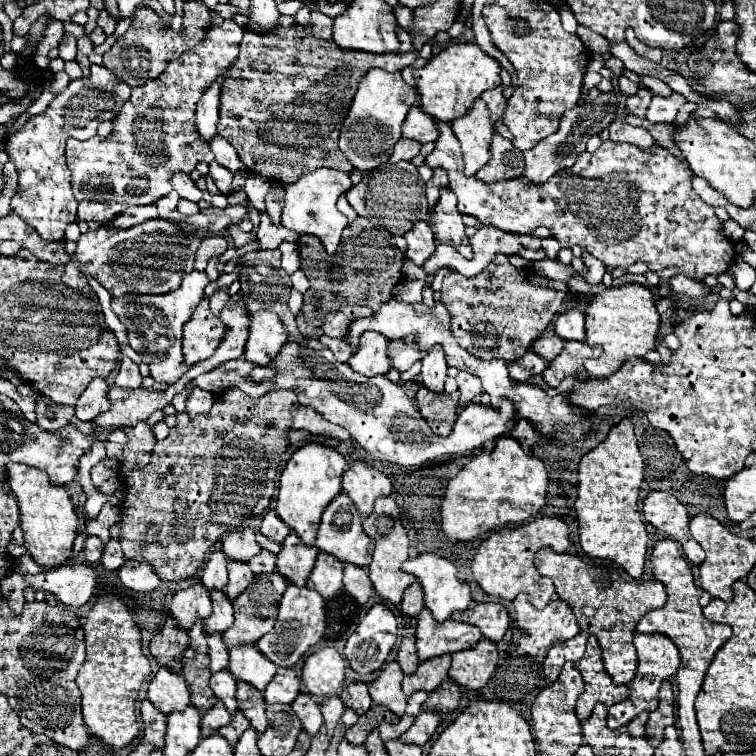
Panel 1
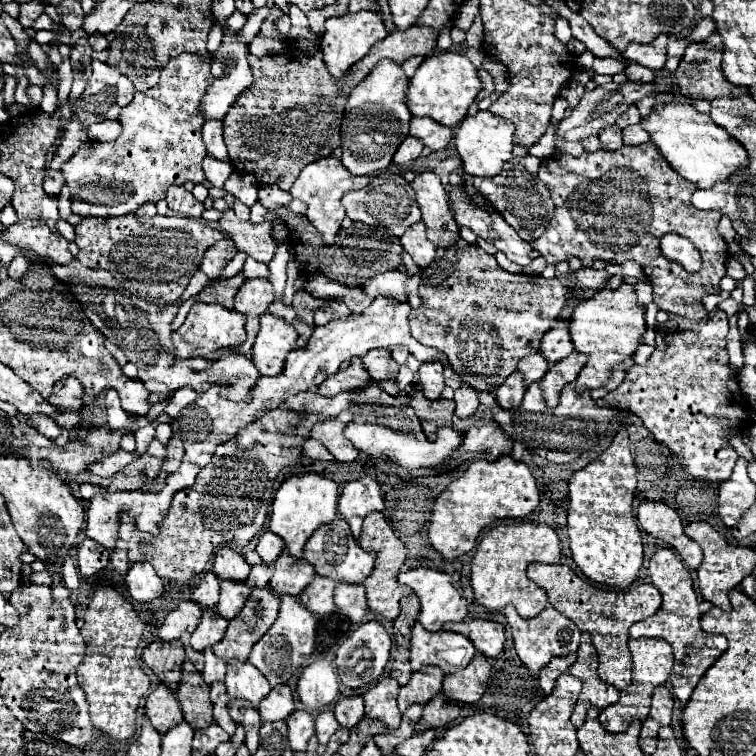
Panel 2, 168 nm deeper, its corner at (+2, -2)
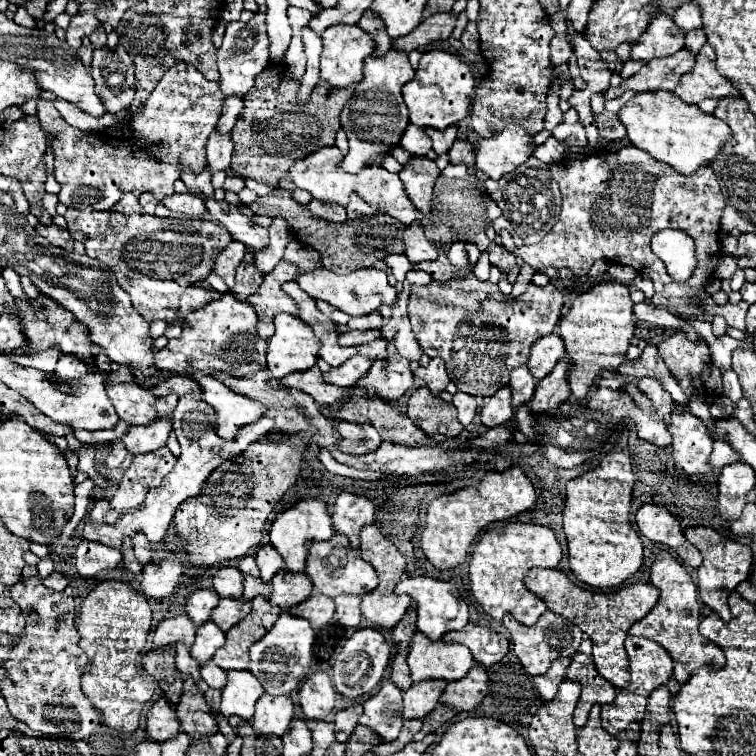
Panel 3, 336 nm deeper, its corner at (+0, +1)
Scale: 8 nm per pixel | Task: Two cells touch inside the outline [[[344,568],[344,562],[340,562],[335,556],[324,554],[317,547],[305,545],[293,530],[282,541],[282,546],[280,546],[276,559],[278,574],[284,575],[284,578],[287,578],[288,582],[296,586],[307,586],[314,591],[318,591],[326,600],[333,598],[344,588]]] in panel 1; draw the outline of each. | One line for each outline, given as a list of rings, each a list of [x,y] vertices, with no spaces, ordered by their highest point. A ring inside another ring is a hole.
[[[292,530],[282,541],[279,554],[277,554],[276,570],[278,574],[284,575],[288,582],[304,587],[313,571],[319,552],[319,548],[305,545]]]
[[[319,552],[306,586],[318,591],[326,600],[333,598],[344,588],[344,568],[344,562],[335,556]]]

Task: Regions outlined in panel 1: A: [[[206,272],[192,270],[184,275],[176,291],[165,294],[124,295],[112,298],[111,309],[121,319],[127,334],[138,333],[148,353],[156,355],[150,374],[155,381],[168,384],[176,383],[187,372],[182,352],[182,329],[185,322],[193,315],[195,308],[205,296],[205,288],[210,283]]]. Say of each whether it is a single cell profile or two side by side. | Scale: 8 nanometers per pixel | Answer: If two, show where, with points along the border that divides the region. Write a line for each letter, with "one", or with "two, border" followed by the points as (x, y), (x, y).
A: one

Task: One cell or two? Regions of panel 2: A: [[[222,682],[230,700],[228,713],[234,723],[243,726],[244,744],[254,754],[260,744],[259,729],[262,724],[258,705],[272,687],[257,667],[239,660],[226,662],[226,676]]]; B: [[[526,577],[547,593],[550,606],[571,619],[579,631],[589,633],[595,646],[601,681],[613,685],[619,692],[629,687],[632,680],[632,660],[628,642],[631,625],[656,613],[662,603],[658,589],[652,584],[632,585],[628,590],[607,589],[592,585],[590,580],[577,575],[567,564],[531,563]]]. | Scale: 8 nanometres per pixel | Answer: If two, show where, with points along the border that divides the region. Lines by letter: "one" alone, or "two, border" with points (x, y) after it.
A: two, border (230, 701), (236, 698), (244, 699), (257, 709)
B: one

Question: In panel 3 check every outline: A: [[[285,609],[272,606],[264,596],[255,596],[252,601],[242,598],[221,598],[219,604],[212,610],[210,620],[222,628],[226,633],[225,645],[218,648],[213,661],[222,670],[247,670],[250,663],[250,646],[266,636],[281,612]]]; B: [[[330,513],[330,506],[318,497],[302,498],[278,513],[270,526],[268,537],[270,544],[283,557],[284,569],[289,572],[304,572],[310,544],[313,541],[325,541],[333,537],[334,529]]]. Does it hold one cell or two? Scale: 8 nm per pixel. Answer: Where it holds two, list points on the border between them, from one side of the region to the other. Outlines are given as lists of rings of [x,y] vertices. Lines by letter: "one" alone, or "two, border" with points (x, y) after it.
A: two, border (252, 601), (250, 610), (246, 615), (237, 621), (226, 633)
B: one

